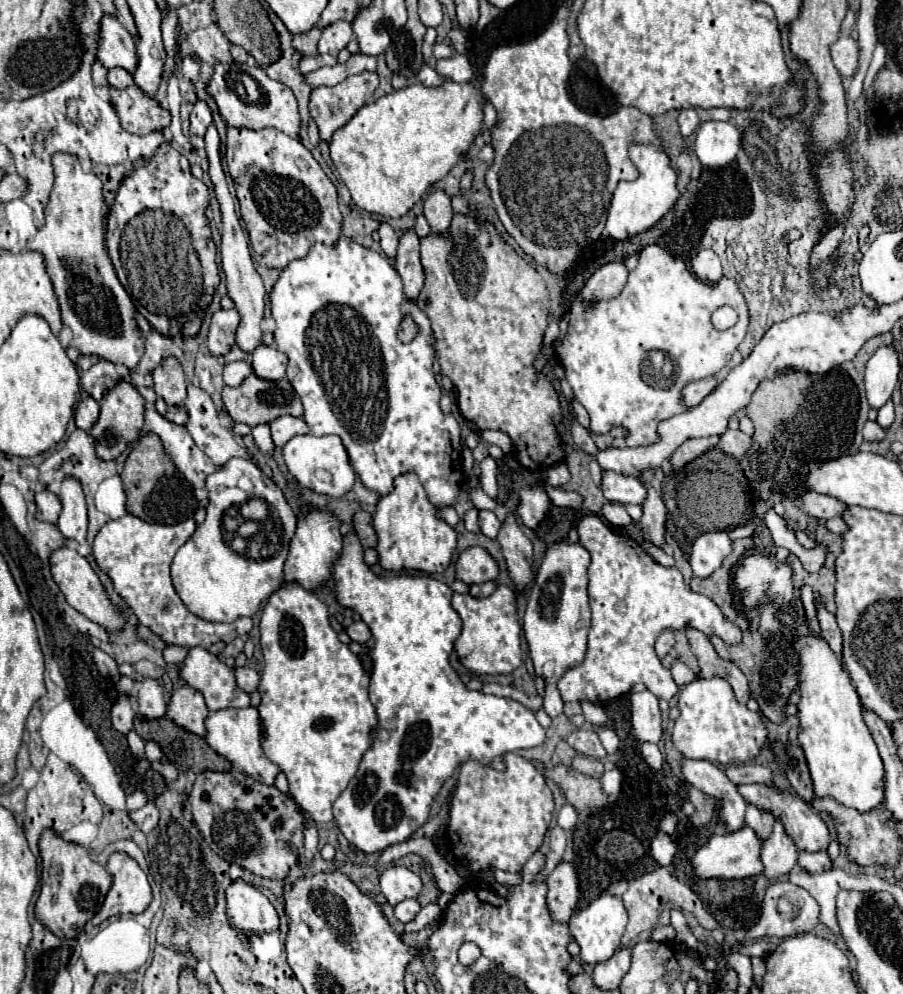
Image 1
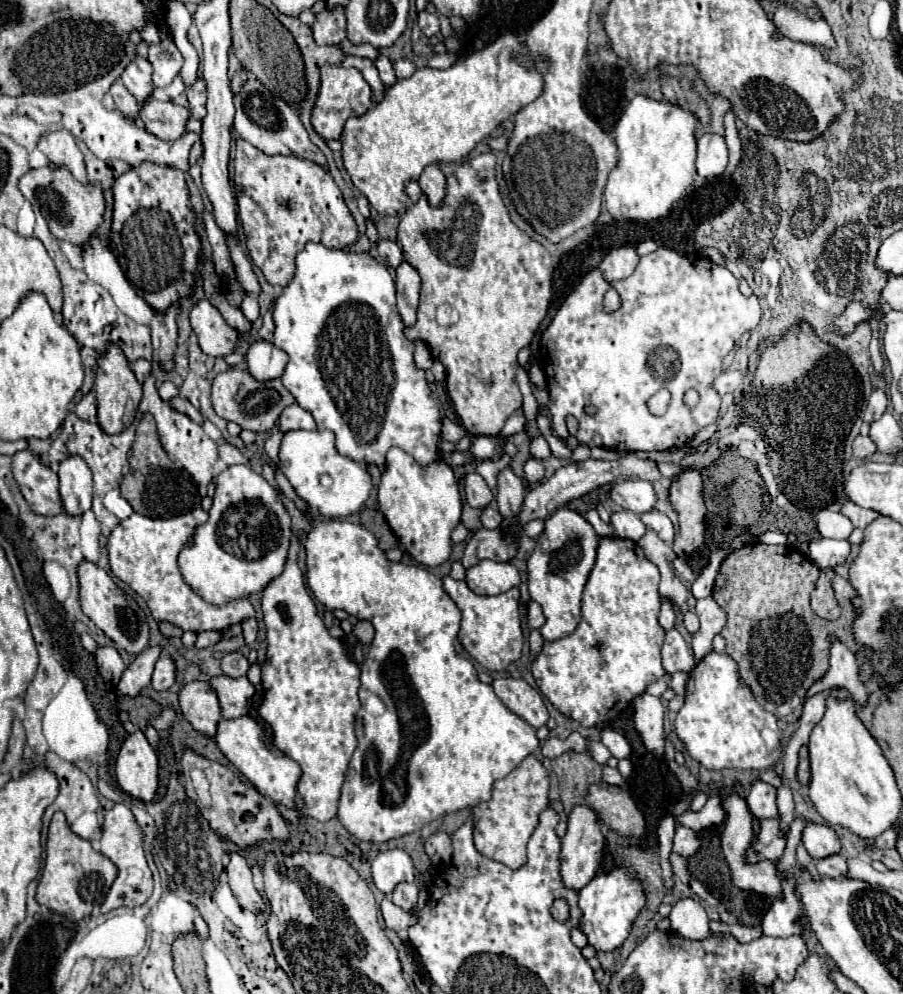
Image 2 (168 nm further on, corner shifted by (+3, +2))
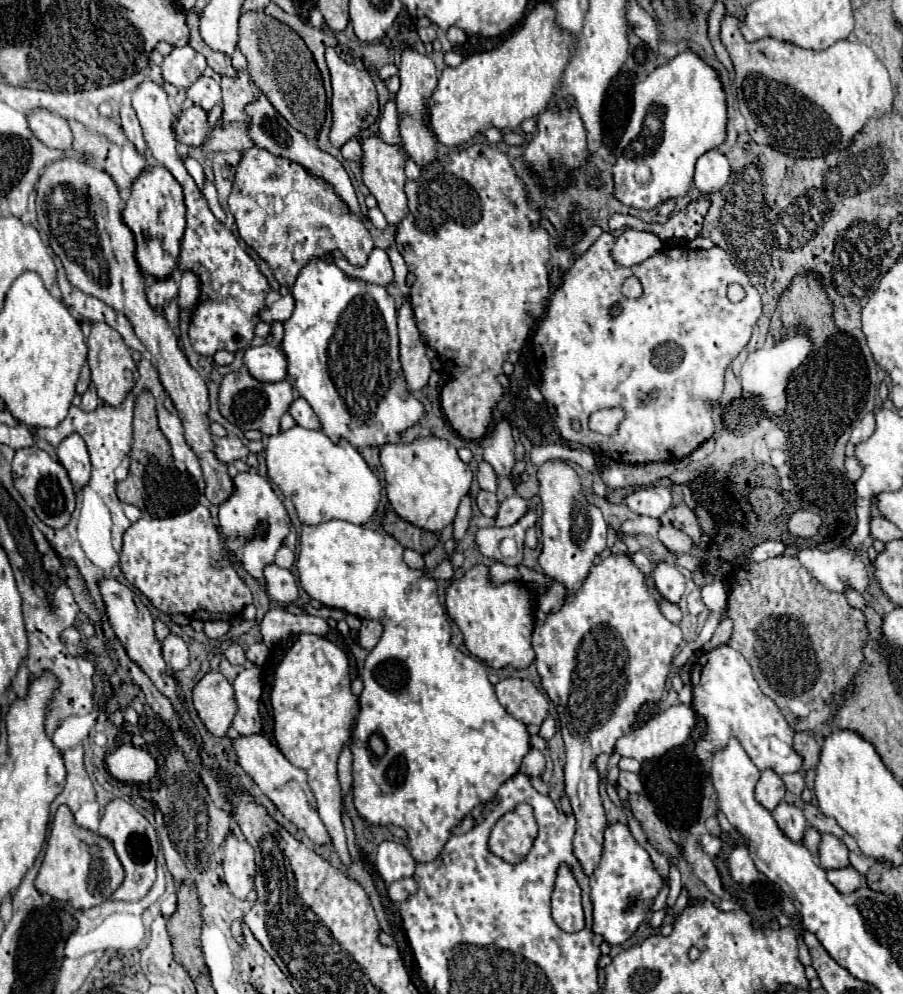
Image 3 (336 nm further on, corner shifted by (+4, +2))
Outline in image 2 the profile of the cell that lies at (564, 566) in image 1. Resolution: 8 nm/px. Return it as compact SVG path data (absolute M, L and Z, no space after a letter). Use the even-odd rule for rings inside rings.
M559 508L545 520L545 530L537 538L537 546L527 560L529 568L529 596L543 608L545 624L539 628L545 642L555 642L575 632L581 622L581 594L595 564L597 540L593 526L583 520L581 514L567 508Z

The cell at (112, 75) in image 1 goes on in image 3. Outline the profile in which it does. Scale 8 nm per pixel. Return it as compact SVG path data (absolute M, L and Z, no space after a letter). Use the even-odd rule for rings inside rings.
M122 106L120 108L120 124L122 124L122 130L126 134L126 138L136 146L136 150L140 154L146 154L146 142L142 138L142 130L140 130L140 122L136 118L136 112L130 108L130 106Z

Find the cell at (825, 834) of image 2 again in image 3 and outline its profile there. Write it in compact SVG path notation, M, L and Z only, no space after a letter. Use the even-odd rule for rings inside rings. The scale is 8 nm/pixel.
M822 834L822 842L820 842L820 864L822 864L824 870L850 866L848 848L844 846L844 842L840 838L836 838L832 834Z

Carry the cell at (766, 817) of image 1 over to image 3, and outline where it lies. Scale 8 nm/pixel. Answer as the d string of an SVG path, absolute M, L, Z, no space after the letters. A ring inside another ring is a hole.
M764 770L762 778L760 778L758 786L756 786L758 802L762 806L766 806L768 810L774 810L776 804L782 802L784 794L786 794L786 786L784 786L782 778L776 772L772 772L772 770Z

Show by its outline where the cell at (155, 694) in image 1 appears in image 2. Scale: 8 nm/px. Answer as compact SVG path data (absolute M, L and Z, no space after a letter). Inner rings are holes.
M159 658L153 670L153 678L151 678L151 688L155 692L163 692L167 690L175 680L175 664L171 658Z

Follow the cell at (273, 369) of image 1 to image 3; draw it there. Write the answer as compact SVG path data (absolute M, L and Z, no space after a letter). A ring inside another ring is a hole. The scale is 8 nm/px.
M270 344L246 348L244 366L260 382L278 382L284 380L288 374L286 356Z

